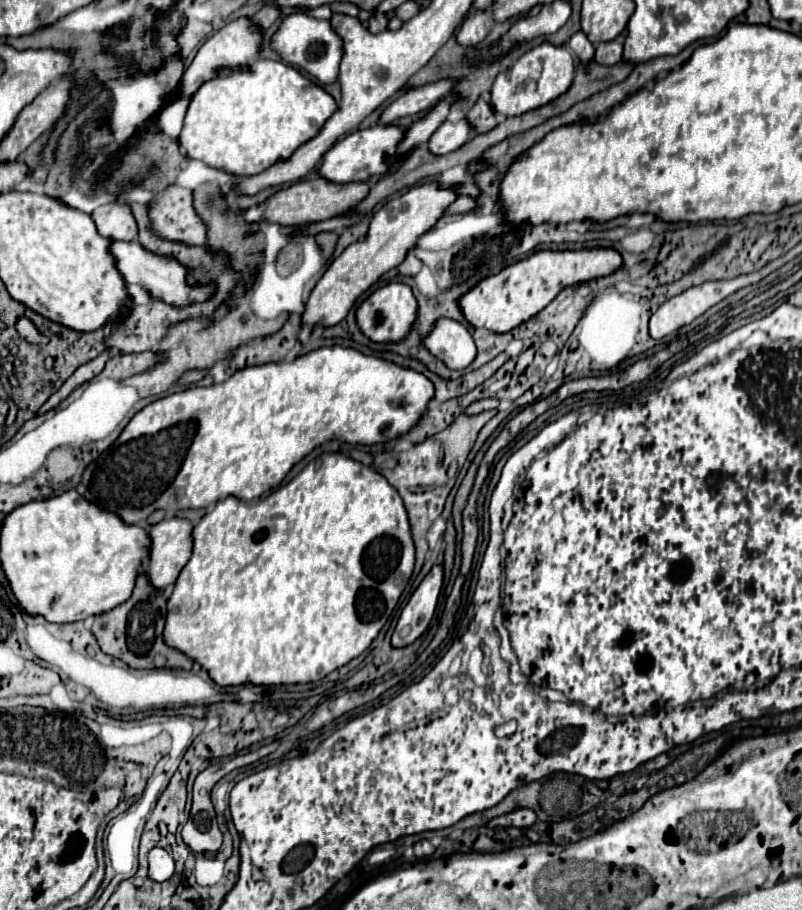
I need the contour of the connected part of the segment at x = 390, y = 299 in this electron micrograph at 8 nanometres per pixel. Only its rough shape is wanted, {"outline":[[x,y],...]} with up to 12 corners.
{"outline":[[391,281],[357,309],[359,329],[377,343],[411,329],[417,301]]}

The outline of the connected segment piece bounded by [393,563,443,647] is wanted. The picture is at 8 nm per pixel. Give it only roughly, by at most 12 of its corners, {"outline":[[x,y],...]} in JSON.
{"outline":[[443,565],[415,589],[393,633],[395,647],[413,643],[437,607]]}

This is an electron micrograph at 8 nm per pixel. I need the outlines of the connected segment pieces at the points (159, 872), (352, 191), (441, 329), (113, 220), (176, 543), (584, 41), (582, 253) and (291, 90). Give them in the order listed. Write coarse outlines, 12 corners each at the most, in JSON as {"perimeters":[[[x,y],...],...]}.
{"perimeters":[[[155,847],[149,851],[149,877],[167,881],[175,873],[173,857]],[[297,181],[267,199],[267,219],[307,225],[355,209],[369,181]],[[441,317],[423,345],[449,369],[477,355],[471,333]],[[123,203],[101,205],[97,231],[115,241],[137,241],[139,227]],[[163,519],[151,531],[153,587],[177,581],[193,551],[193,523]],[[575,33],[569,39],[571,51],[581,63],[595,59],[595,47],[583,35]],[[615,249],[537,251],[459,297],[507,333],[565,287],[611,275]],[[257,59],[195,91],[179,145],[237,177],[287,161],[335,99]]]}

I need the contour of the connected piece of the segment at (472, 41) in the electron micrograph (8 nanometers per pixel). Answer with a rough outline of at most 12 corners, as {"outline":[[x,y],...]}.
{"outline":[[471,11],[457,33],[461,45],[477,45],[489,35],[489,13]]}

